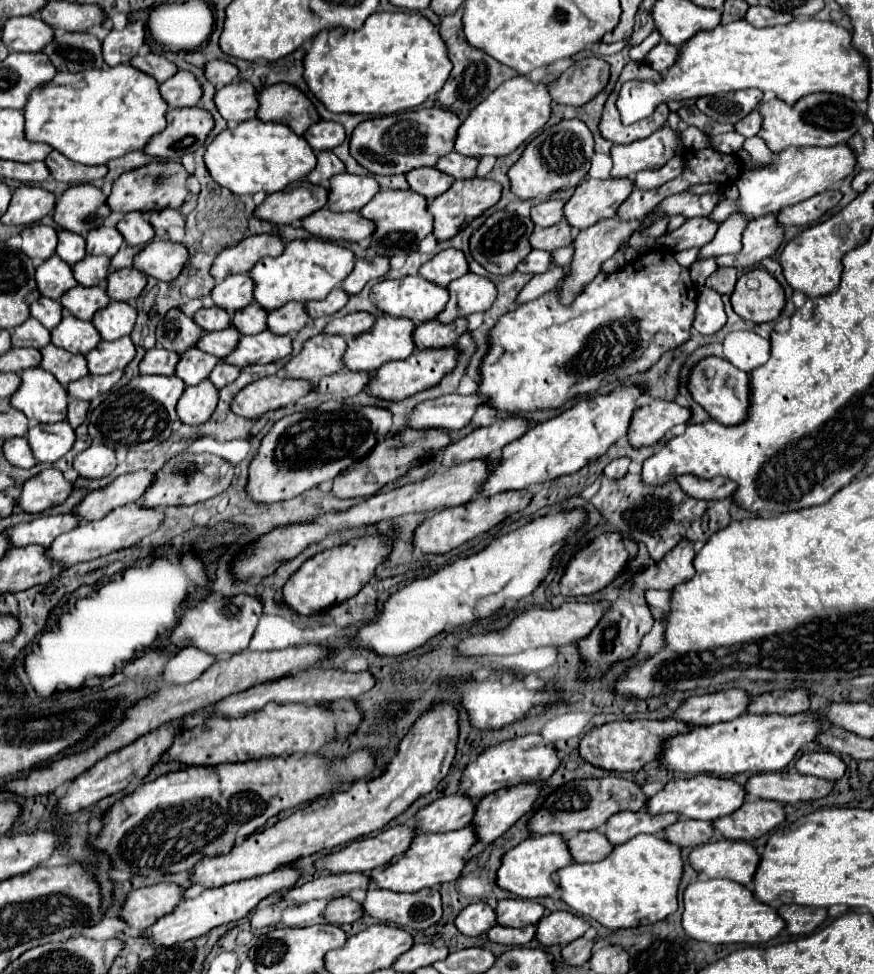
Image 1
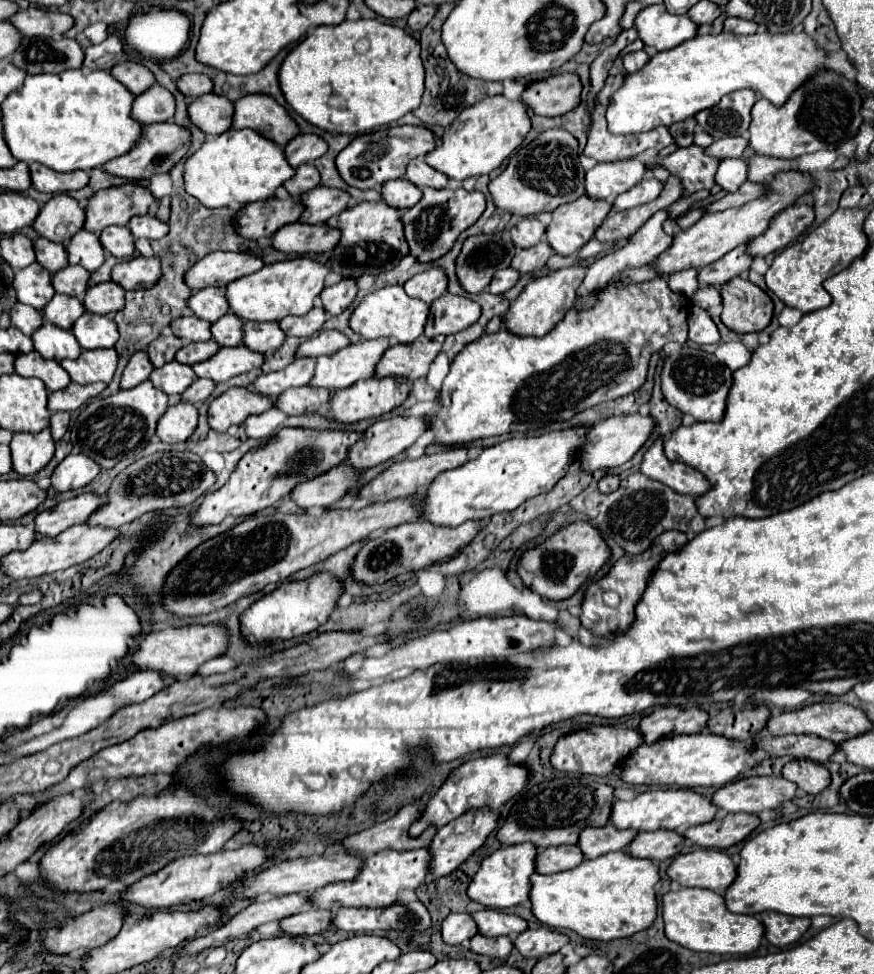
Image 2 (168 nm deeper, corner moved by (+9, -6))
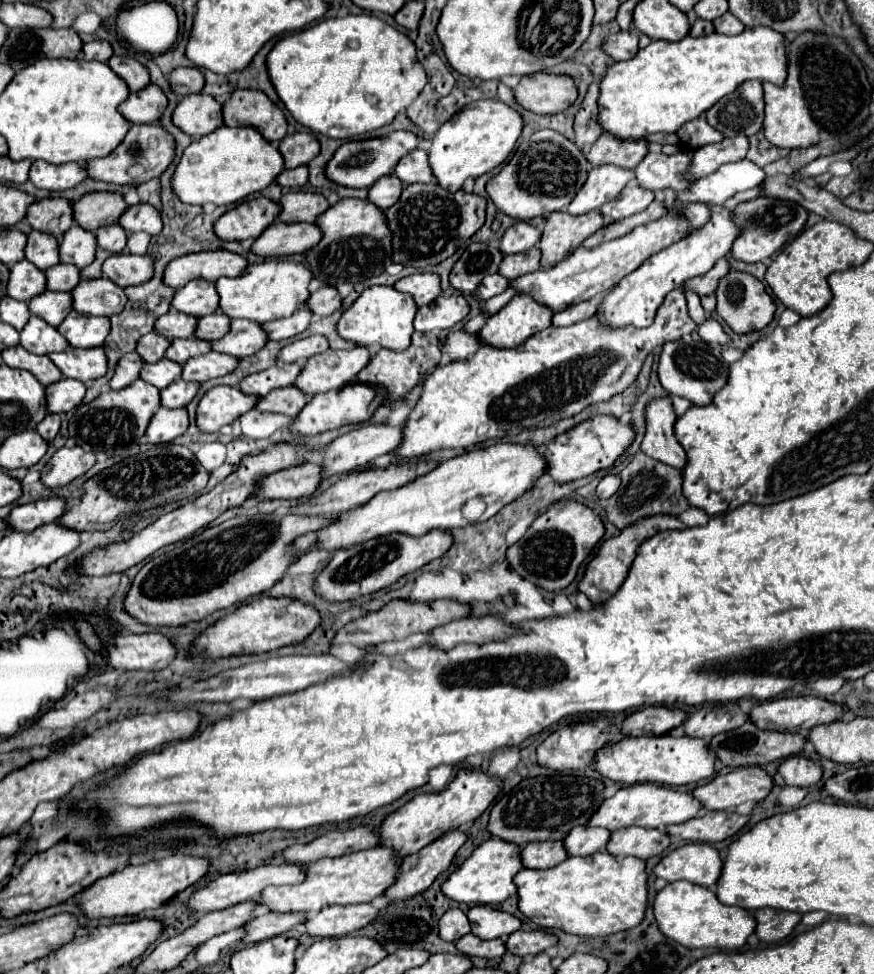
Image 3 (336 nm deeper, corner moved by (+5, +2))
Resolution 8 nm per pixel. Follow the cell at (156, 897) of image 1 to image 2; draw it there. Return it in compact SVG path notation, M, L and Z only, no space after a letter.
M103 904L81 916L71 924L61 926L57 932L47 934L41 942L41 948L55 956L70 955L79 948L97 948L107 944L117 936L123 924L123 906L121 904Z

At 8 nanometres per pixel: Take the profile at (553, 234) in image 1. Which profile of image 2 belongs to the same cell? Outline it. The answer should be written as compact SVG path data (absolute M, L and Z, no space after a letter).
M543 238L535 248L519 250L511 260L511 268L517 270L519 274L527 274L531 270L543 268L545 262L549 260L549 256L551 256L551 248L547 248L547 240Z

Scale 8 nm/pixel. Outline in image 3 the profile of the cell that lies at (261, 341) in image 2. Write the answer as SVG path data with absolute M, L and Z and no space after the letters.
M233 320L229 334L221 340L213 342L213 350L233 354L239 358L257 354L267 344L267 336L263 336L263 326L253 320Z

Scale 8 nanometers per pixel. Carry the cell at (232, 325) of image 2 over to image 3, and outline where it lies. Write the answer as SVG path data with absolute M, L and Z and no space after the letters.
M217 310L215 314L199 318L195 338L213 342L213 340L219 340L219 336L225 336L227 328L231 328L231 320L227 320L227 316L223 316L223 312Z

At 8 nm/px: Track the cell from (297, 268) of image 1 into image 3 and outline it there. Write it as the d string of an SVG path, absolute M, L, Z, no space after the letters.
M267 260L251 264L243 274L235 278L219 278L215 282L219 292L219 306L229 318L247 318L255 322L269 322L277 318L291 316L295 310L307 304L309 282L313 280L311 270L295 260Z

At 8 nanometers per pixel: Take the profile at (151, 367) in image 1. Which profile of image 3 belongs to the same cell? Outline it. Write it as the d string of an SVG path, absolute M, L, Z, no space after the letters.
M131 352L131 354L123 356L123 358L119 360L117 368L115 368L115 374L113 374L109 386L111 386L113 390L119 390L119 388L125 388L127 384L135 382L135 380L139 378L139 372L141 372L143 364L145 364L145 362L143 362L143 358L141 358L137 352Z

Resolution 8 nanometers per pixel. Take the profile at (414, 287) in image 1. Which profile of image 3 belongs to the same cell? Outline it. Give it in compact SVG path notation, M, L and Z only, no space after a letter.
M371 286L355 300L351 308L343 312L341 320L337 322L337 330L345 340L351 340L355 344L379 344L389 350L405 350L409 348L411 334L415 332L413 318L417 310L419 306L405 292L399 292L393 286Z

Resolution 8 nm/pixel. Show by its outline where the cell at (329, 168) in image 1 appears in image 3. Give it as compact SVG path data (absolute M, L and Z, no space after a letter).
M299 166L293 170L283 170L277 178L279 186L287 186L287 188L301 188L309 182L309 168L307 166Z

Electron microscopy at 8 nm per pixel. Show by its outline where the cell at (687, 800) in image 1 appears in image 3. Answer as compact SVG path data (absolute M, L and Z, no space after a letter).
M633 784L621 788L615 796L607 798L605 804L595 812L591 818L591 826L603 826L607 830L617 830L625 826L643 826L643 828L659 828L663 830L669 824L679 824L695 818L703 804L699 804L689 792L679 792L671 790L665 786L655 786L655 784Z

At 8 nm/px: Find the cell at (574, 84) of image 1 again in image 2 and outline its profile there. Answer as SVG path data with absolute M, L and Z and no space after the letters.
M557 74L547 80L531 82L521 100L539 116L563 116L579 104L581 80L577 74Z

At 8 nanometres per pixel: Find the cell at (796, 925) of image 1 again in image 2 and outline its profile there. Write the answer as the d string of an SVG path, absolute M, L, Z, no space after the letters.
M763 912L763 914L759 914L759 920L765 926L767 942L777 946L777 948L783 948L783 946L797 942L811 924L809 918L783 916L779 912Z

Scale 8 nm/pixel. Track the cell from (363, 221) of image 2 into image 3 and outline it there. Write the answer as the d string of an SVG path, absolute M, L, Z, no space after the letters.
M343 198L317 220L323 240L309 252L309 268L315 278L329 286L361 282L379 276L391 264L391 228L387 216L371 200Z

